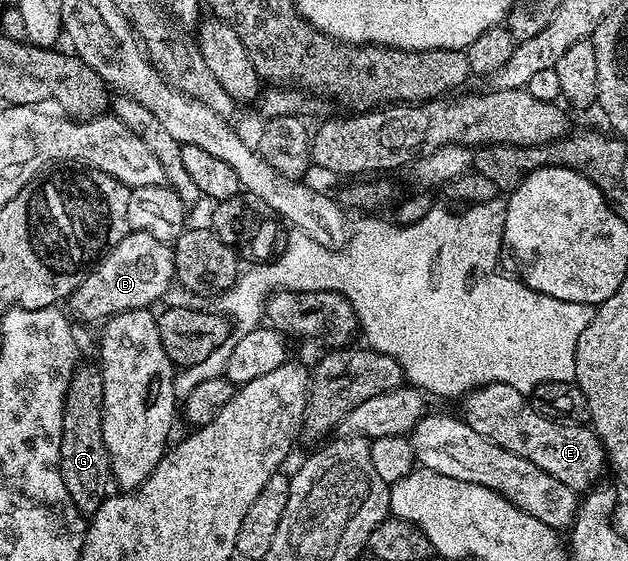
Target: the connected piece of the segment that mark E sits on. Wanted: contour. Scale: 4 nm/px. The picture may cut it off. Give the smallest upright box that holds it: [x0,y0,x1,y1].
[461,383,605,491]

